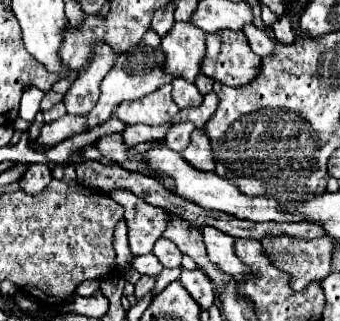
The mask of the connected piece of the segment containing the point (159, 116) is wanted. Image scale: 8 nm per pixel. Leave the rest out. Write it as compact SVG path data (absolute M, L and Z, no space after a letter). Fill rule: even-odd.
M162 85L154 93L146 95L138 101L124 101L116 109L120 121L128 125L144 123L144 125L170 125L172 117L180 111L178 105L170 97L172 85Z

